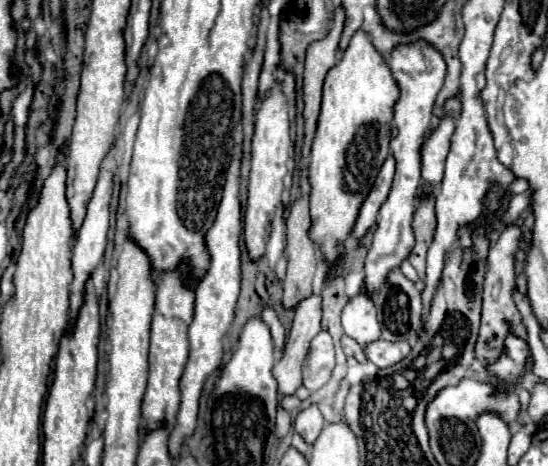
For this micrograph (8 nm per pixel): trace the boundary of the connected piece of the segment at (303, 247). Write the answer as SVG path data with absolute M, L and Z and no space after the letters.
M307 166L301 170L303 172L303 182L301 182L301 198L295 200L295 204L291 206L291 216L287 218L287 276L283 280L283 304L289 308L295 308L299 304L299 300L303 300L305 296L309 296L311 284L313 284L313 274L315 274L315 266L317 266L317 254L315 254L315 242L309 236L311 230L311 214L309 214L309 180L307 180Z

